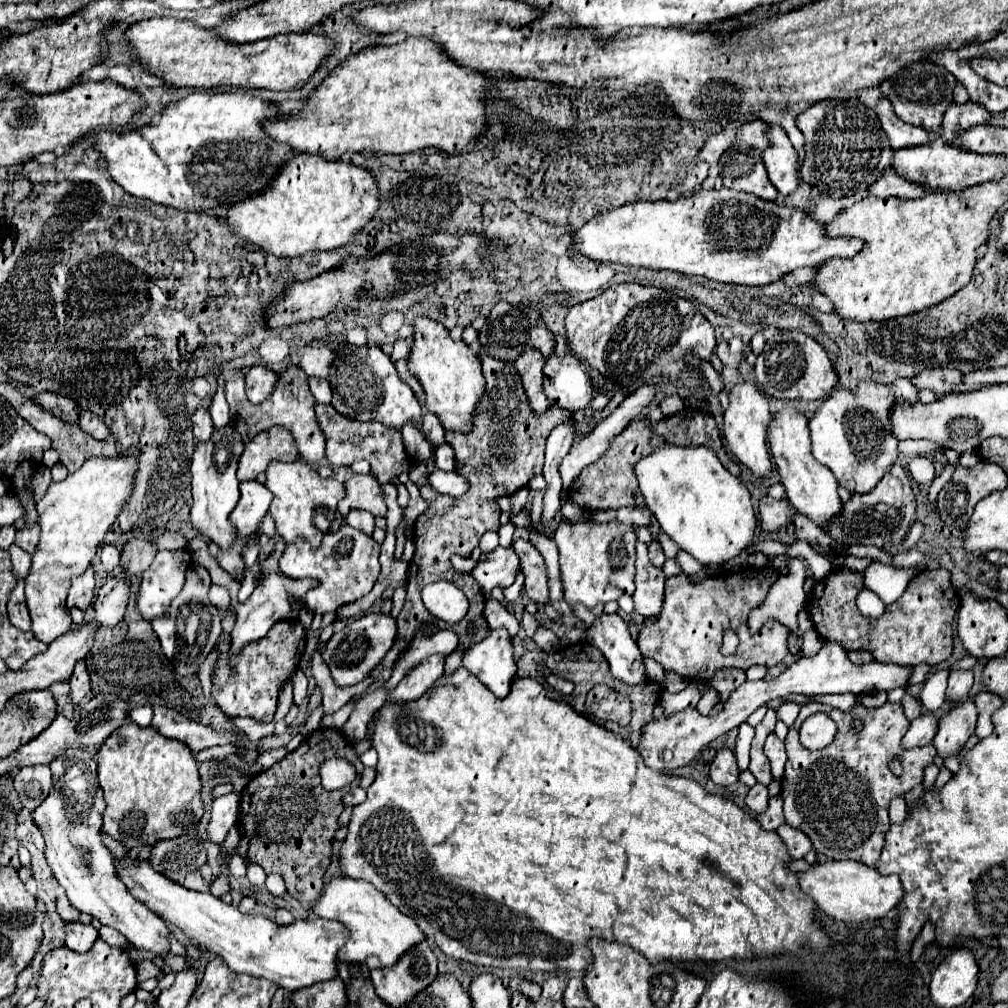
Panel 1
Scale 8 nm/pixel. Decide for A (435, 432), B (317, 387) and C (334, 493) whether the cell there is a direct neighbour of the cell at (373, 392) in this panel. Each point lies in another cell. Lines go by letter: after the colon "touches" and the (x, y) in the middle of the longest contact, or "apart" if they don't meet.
A: touches (421, 417)
B: touches (331, 389)
C: apart

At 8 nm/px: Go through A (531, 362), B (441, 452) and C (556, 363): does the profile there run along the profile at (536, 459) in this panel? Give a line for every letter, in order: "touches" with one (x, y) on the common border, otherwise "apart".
A: touches (526, 394)
B: touches (453, 452)
C: touches (561, 407)

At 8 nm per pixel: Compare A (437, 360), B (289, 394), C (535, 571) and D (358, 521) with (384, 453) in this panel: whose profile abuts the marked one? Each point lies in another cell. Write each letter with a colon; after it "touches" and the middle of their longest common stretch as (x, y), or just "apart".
A: apart
B: touches (321, 431)
C: apart
D: apart

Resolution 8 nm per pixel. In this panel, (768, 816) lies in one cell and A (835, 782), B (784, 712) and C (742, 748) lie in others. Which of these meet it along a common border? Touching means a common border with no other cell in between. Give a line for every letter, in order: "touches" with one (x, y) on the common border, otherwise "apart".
A: touches (782, 808)
B: apart
C: apart

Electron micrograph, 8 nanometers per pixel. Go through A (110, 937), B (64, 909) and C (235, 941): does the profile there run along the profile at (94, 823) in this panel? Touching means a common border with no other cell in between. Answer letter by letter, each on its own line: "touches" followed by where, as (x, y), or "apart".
A: touches (119, 932)
B: touches (77, 908)
C: touches (136, 896)

